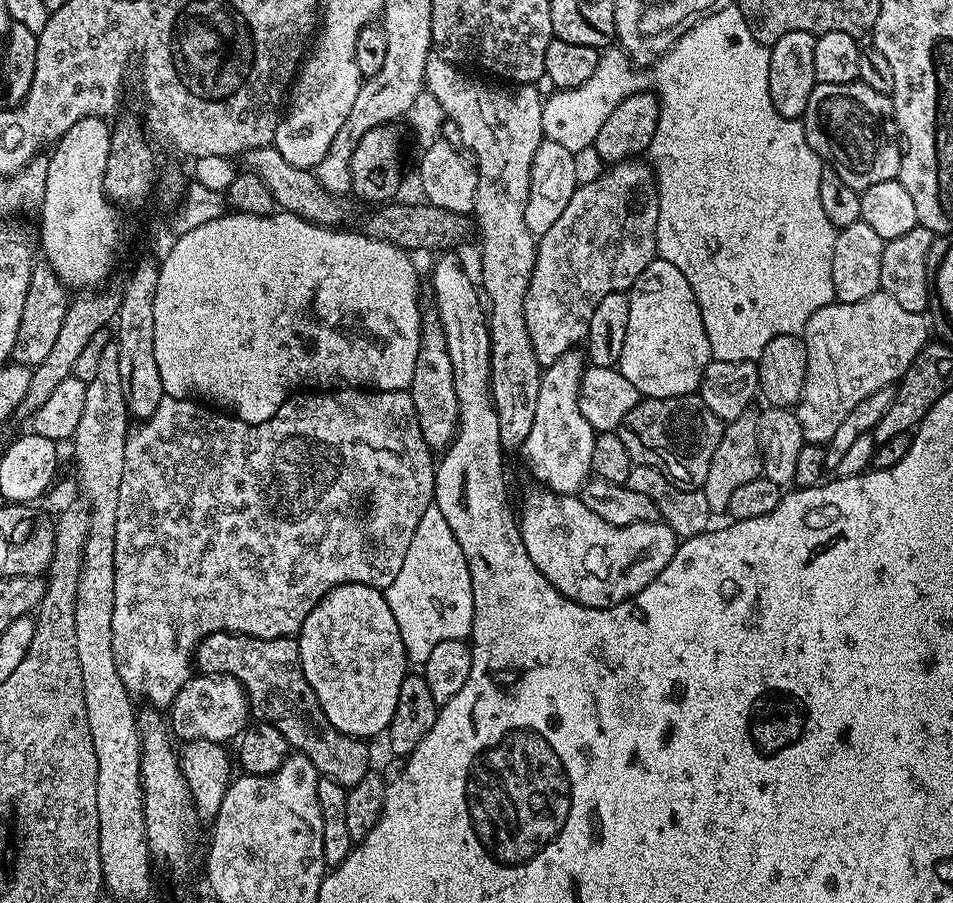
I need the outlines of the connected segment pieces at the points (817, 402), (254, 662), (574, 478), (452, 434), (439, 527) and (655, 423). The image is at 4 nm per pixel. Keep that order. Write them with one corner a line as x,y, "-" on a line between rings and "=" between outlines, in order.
881,290
870,294
870,298
862,298
862,302
833,302
822,306
822,310
814,310
814,314
810,314
810,322
806,322
802,339
808,351
806,386
794,411
805,441
827,445
828,440
834,438
834,430
838,430
846,414
850,414
862,398
870,398
874,390
895,385
906,374
910,362
914,362
925,344
929,343
930,324
924,312
905,310
895,298
=
215,632
200,641
196,647
194,664
205,676
233,676
244,688
248,695
248,707
251,715
257,721
274,726
286,738
289,749
299,750
303,756
310,758
314,766
319,770
325,780
338,782
344,788
352,788
370,771
368,764
372,756
363,739
347,736
334,726
330,726
330,718
322,710
314,690
310,690
310,682
306,682
306,674
302,670
302,658
300,657
300,645
295,639
283,636
277,640
263,640
257,636
242,636
234,632
=
573,350
562,354
558,362
540,373
538,406
534,406
534,426
530,426
530,434
526,434
522,455
536,482
551,492
579,493
592,476
594,442
598,434
590,422
586,422
580,409
580,383
585,367
585,353
=
425,311
420,322
420,349
418,350
418,362
414,362
414,378
410,389
414,410
418,414
418,426
422,426
422,436
426,438
426,446
433,453
443,453
456,437
456,429
460,426
460,407
458,406
458,394
454,391
454,369
450,362
450,350
447,349
446,334
442,322
435,311
=
436,503
422,514
422,522
418,522
418,530
414,530
414,538
410,541
410,550
406,550
406,562
402,562
398,578
383,589
383,594
388,599
390,614
394,614
394,622
398,622
398,634
402,634
409,665
423,666
442,642
471,637
474,594
466,554
462,554
454,530
450,530
=
698,394
671,396
670,398
650,396
638,401
634,410
630,410
626,418
622,418
618,431
633,464
654,466
654,470
658,470
682,488
703,489
706,473
710,471
710,458
714,458
714,450
718,442
722,442
724,425
725,421
717,418
714,410
710,410
710,406
706,406
706,402
702,402

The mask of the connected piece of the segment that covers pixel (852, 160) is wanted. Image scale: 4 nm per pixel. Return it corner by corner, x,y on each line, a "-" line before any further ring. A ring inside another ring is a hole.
860,79
849,84
817,84
810,94
810,102
806,102
802,123
810,150
814,150
814,154
818,154
827,167
834,169
846,186
863,190
874,186
874,182
886,182
899,177
902,141
896,130
896,111
892,109
889,93
870,90
870,86
863,84

